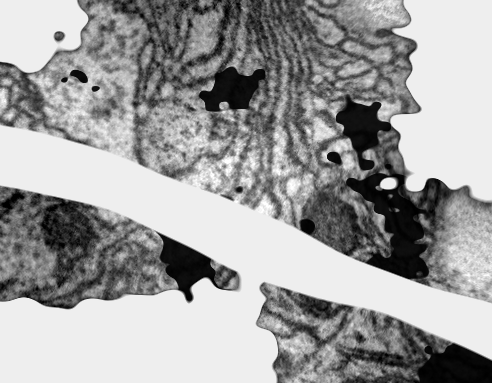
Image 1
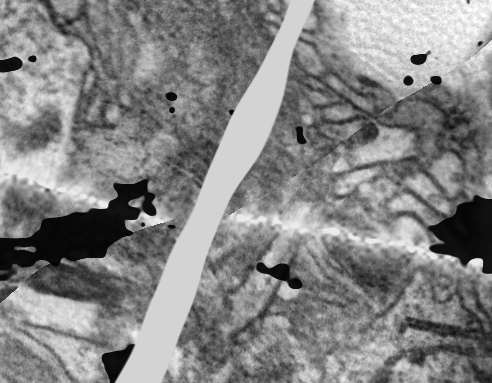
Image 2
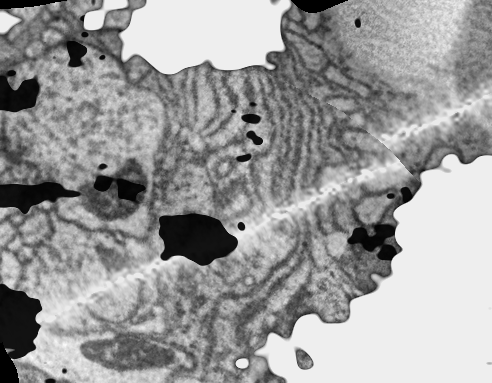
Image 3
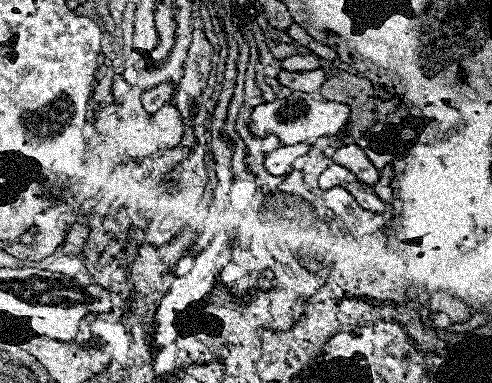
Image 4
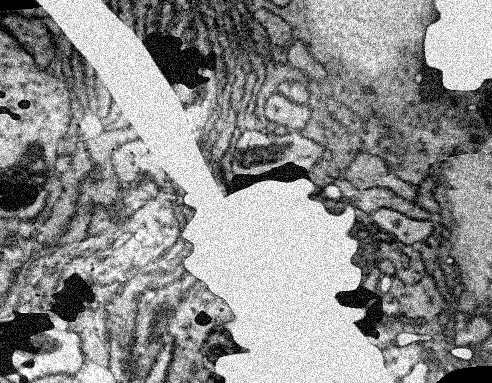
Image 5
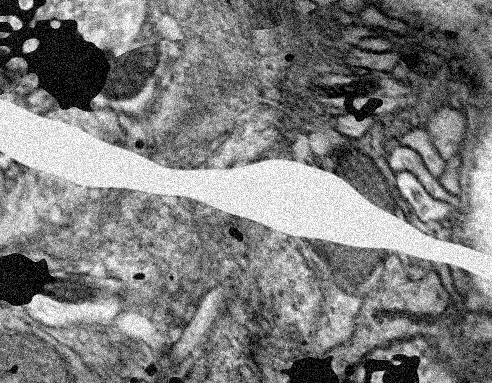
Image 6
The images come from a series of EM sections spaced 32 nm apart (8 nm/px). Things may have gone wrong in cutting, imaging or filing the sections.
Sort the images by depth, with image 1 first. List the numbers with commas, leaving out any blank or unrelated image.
1, 2, 4, 3, 6, 5

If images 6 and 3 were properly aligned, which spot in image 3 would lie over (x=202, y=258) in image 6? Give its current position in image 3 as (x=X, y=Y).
(x=242, y=320)

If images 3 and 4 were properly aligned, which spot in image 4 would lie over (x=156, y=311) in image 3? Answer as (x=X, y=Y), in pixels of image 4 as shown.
(x=71, y=250)

